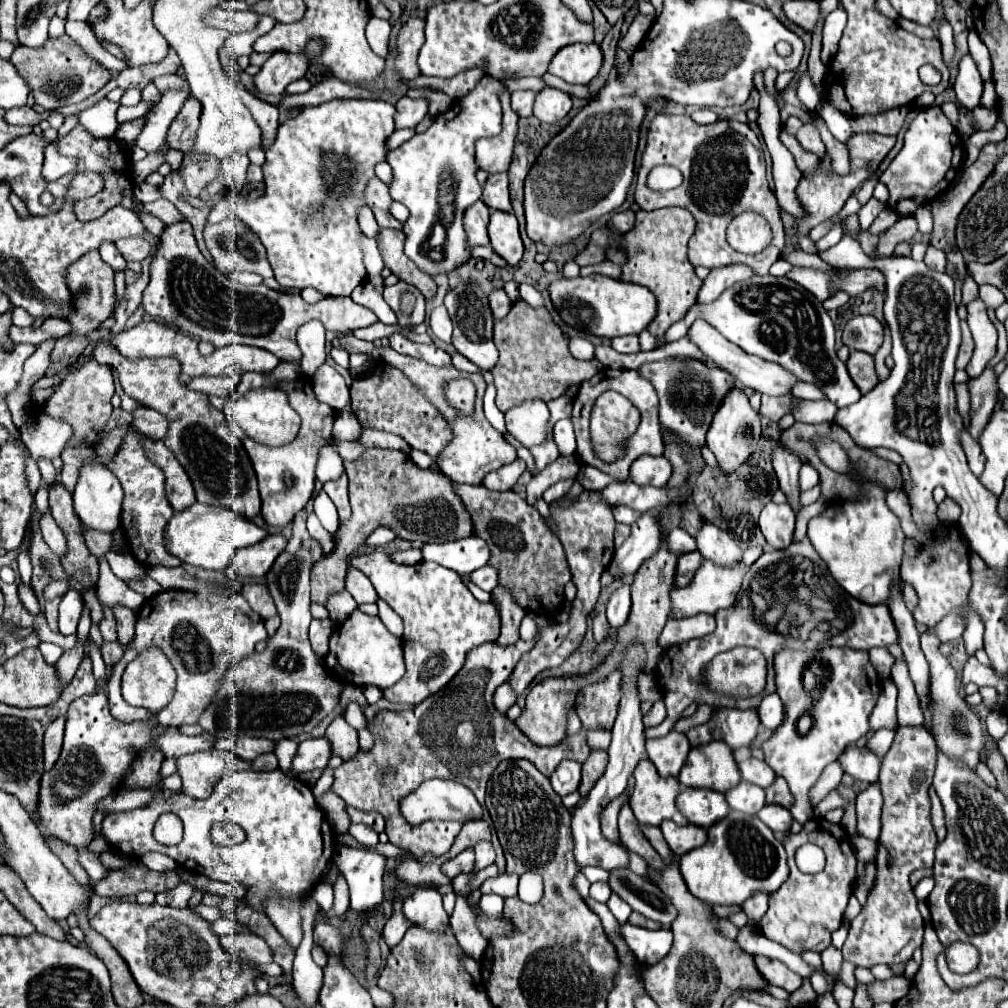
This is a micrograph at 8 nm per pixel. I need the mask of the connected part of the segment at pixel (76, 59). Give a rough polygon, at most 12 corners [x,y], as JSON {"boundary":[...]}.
{"boundary":[[67,33],[9,61],[47,111],[111,79]]}

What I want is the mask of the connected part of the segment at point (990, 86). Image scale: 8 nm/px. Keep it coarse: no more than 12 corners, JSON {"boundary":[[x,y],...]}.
{"boundary":[[985,81],[983,105],[995,107],[997,93],[995,83]]}

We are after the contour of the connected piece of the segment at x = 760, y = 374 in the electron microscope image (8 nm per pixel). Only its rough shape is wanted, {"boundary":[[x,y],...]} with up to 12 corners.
{"boundary":[[705,321],[687,339],[741,385],[789,395],[791,371],[745,353]]}

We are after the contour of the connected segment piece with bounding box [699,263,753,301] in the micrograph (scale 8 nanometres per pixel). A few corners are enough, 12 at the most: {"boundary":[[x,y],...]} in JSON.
{"boundary":[[743,263],[715,267],[699,301],[715,301],[729,285],[753,275]]}

